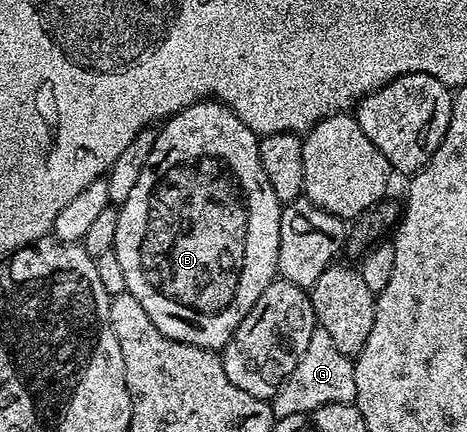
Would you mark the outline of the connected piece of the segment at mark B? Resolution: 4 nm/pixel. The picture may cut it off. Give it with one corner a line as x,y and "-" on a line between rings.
201,101
171,115
169,119
163,120
162,126
156,131
154,149
150,149
150,157
146,157
146,165
142,165
142,173
138,173
138,181
134,181
130,197
126,197
126,201
118,207
118,233
114,250
126,277
127,294
138,297
138,302
142,304
142,309
146,309
150,321
154,321
154,325
158,325
158,329
166,337
182,341
186,345
223,352
234,337
238,325
242,325
246,313
254,309
258,297
262,297
265,289
277,278
281,210
280,199
274,189
270,189
270,181
266,181
266,173
262,169
260,139
230,107
219,101

